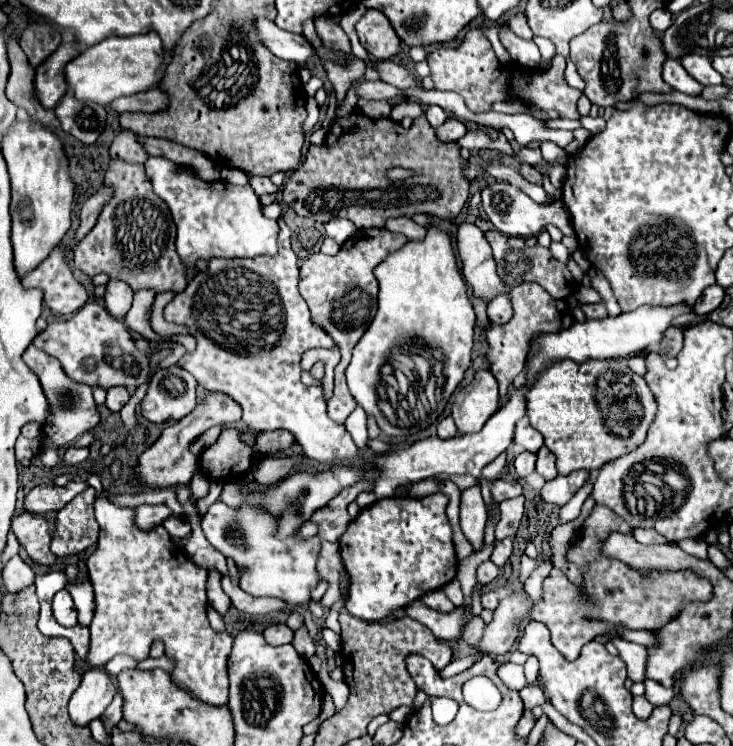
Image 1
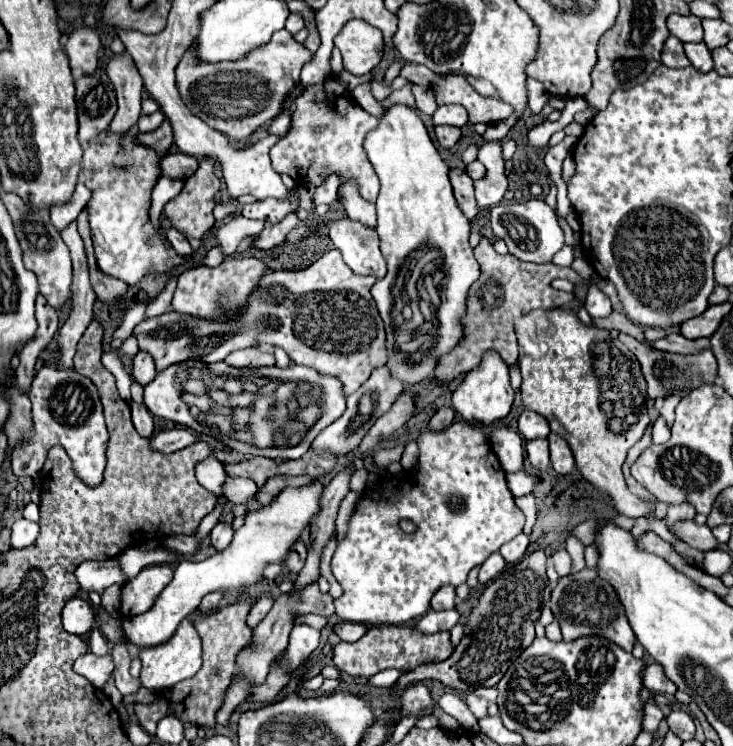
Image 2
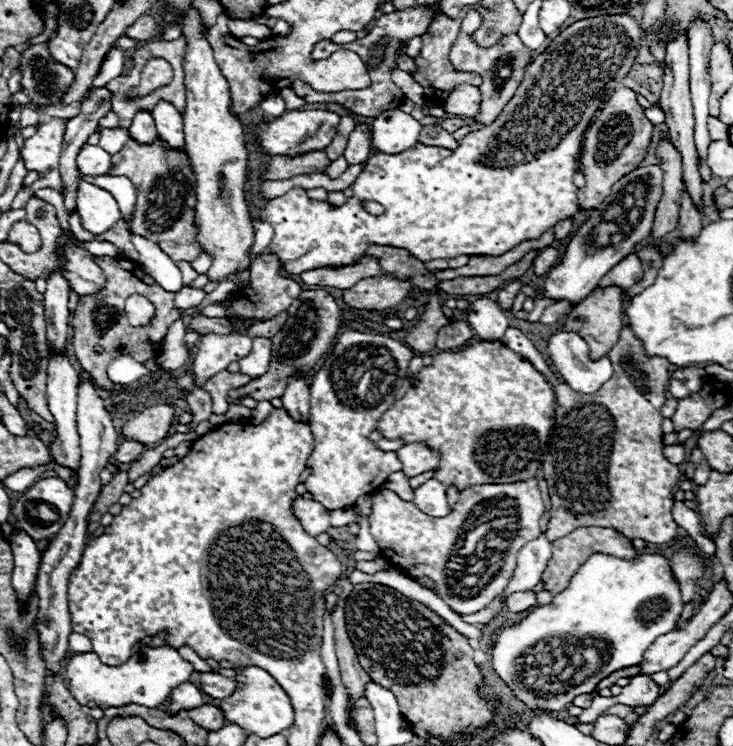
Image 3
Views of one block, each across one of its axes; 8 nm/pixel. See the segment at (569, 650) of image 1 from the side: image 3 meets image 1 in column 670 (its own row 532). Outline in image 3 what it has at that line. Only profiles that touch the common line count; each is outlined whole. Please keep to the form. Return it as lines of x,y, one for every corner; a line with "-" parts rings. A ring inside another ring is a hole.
588,526
588,528
576,528
574,532
570,532
568,536
552,542
552,560
548,562
542,582
544,582
544,590
558,594
562,592
570,578
576,574
576,568
580,568
592,554
602,552
602,554
610,554
610,556
618,556
618,558
634,558
636,550
630,544
630,540
626,536
622,536
620,532
612,530
612,528
598,528
598,526

